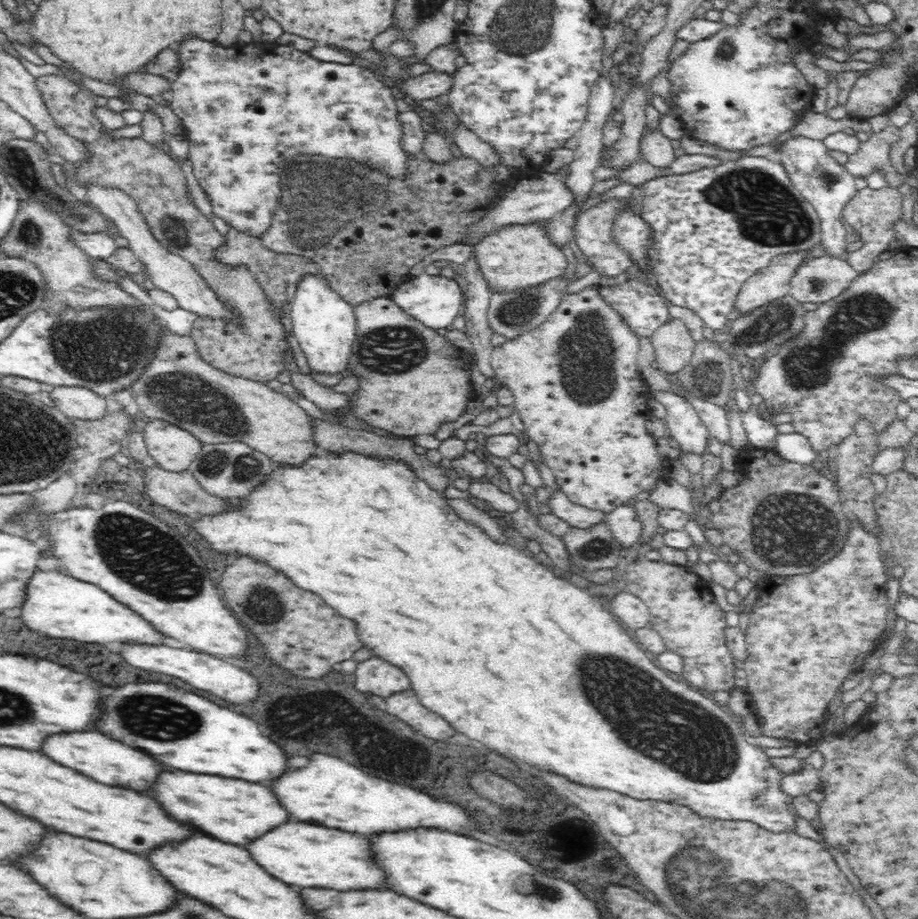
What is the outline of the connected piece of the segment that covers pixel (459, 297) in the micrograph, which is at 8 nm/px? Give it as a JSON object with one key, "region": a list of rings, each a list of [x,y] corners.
{"region":[[[424,271],[417,277],[400,282],[390,298],[410,316],[430,328],[450,328],[463,311],[464,292],[454,278],[428,275]]]}

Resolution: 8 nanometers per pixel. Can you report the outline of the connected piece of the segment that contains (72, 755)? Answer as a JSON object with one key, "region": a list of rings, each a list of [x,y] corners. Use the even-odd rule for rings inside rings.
{"region":[[[60,732],[60,734],[50,734],[46,736],[46,740],[42,742],[42,754],[48,756],[50,760],[78,770],[80,774],[86,774],[102,784],[108,786],[122,786],[122,788],[134,788],[134,790],[142,790],[150,784],[150,780],[154,780],[154,776],[158,776],[160,766],[154,764],[154,760],[150,760],[146,754],[128,748],[124,744],[118,744],[116,740],[106,738],[100,732]]]}

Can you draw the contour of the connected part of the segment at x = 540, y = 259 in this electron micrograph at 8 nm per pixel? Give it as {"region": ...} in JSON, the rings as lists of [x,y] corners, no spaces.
{"region":[[[530,221],[524,224],[507,225],[498,229],[474,246],[474,253],[484,277],[495,291],[526,288],[542,284],[563,274],[568,266],[568,258],[562,247],[550,237],[546,222]]]}

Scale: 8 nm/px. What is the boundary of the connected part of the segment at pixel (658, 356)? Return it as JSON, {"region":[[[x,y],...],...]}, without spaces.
{"region":[[[678,318],[662,324],[651,336],[655,361],[664,374],[677,374],[690,364],[696,342]]]}

